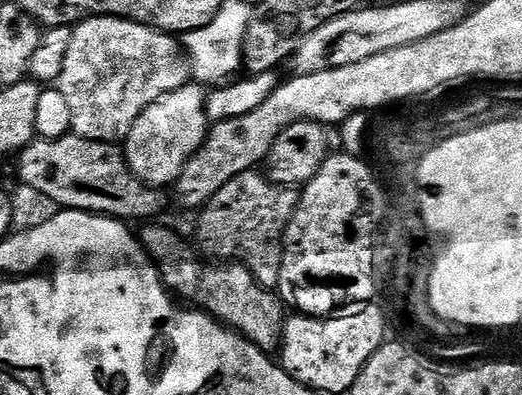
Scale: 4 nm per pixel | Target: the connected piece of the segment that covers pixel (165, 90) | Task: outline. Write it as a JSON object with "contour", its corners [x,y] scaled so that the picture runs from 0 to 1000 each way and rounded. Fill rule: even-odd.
{"contour":[[[169,43],[138,66],[136,111],[105,223],[136,271],[138,344],[169,357],[238,359],[259,301],[289,261],[364,213],[366,177],[349,106],[333,86],[245,53],[241,43]]]}

